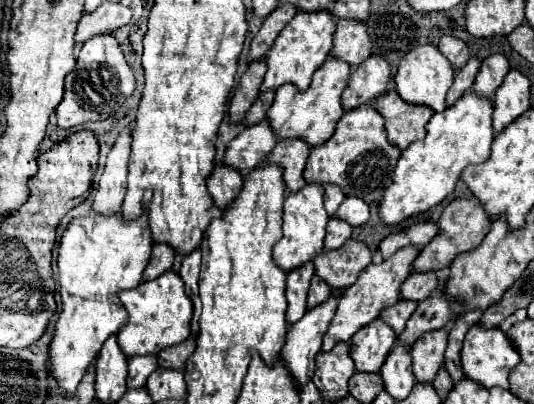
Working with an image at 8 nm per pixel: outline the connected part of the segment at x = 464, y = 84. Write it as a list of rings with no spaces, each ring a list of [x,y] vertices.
[[[470,58],[468,64],[466,64],[462,70],[456,72],[454,84],[452,84],[452,88],[448,90],[448,94],[446,94],[446,104],[448,104],[448,106],[452,106],[456,100],[462,98],[462,94],[466,94],[466,92],[472,88],[474,78],[476,78],[476,74],[478,74],[478,68],[480,68],[480,60],[478,60],[478,58]]]

